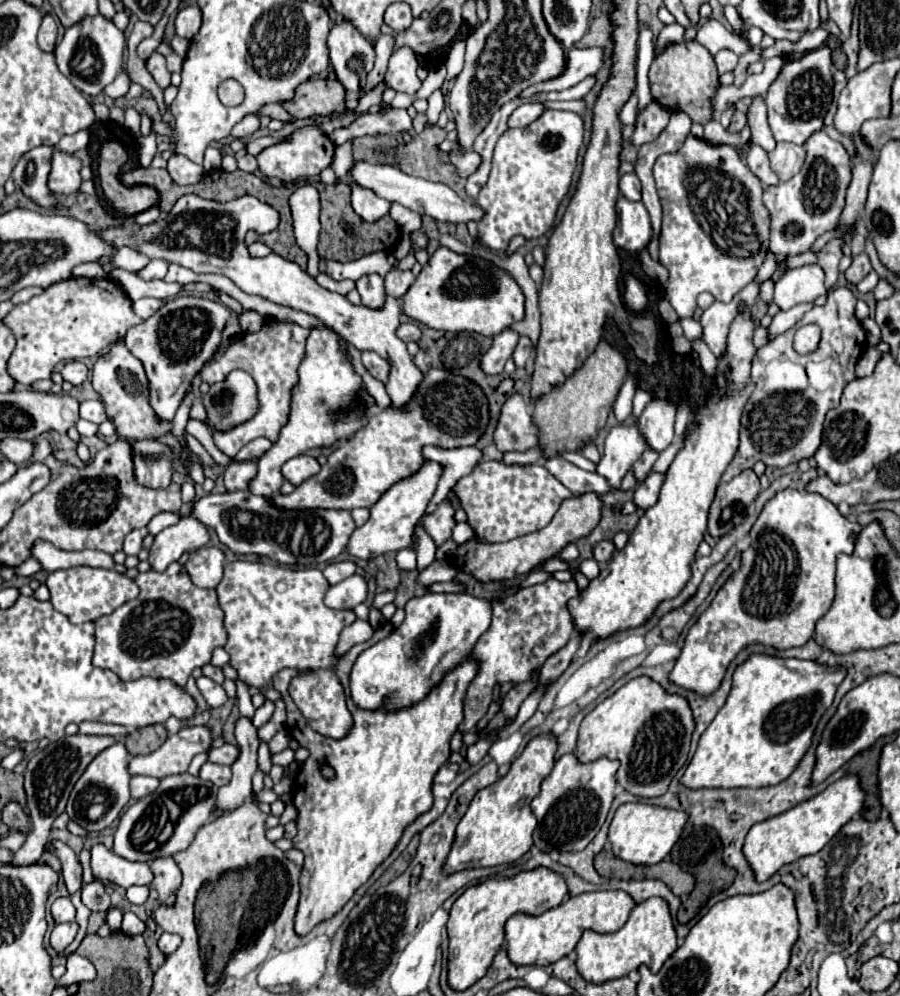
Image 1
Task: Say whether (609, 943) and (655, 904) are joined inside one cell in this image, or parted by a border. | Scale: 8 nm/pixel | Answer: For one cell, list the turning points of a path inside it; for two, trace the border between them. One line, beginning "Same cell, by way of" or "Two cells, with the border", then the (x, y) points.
Same cell, by way of (619, 937), (643, 933), (658, 918)

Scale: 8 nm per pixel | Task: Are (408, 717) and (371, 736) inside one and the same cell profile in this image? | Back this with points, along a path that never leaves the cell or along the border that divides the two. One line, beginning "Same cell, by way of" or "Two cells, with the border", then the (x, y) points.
Same cell, by way of (390, 729)

